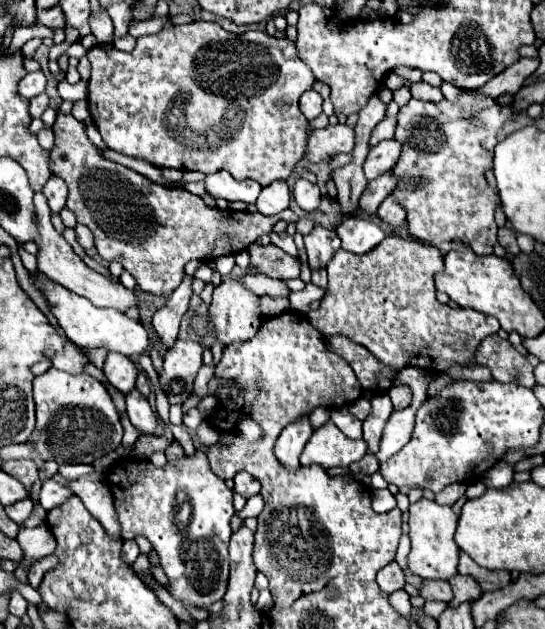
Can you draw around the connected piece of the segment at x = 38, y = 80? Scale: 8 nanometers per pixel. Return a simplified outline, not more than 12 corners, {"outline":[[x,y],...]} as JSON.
{"outline":[[42,70],[18,82],[18,94],[34,98],[46,88]]}

